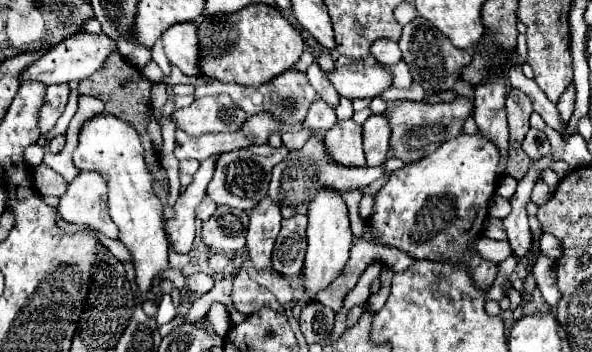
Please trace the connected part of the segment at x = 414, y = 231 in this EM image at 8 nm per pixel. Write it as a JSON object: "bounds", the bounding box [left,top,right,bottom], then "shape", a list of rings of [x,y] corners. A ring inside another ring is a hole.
{"bounds":[371,132,499,286],"shape":[[[481,132],[461,134],[443,142],[431,156],[403,166],[389,176],[389,182],[377,192],[371,212],[371,226],[381,234],[379,244],[405,250],[415,258],[451,260],[469,264],[477,286],[491,286],[497,264],[483,260],[469,248],[471,242],[457,242],[463,232],[483,228],[487,202],[495,194],[495,176],[499,166],[499,148]]]}

